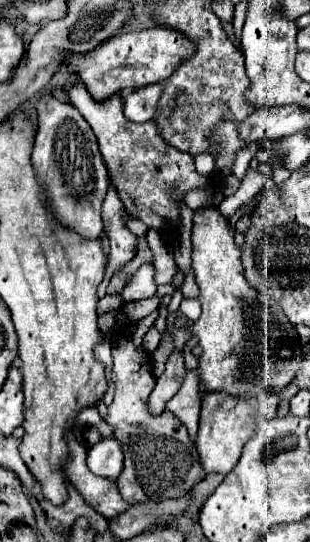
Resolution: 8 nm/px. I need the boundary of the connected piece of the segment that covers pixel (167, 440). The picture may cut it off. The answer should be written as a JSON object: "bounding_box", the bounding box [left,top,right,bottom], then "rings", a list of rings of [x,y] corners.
{"bounding_box":[106,331,206,505],"rings":[[[116,331],[116,345],[112,349],[114,373],[118,377],[114,401],[108,407],[106,423],[116,429],[114,437],[122,445],[124,453],[124,471],[116,479],[122,499],[130,505],[142,501],[158,501],[182,497],[206,475],[200,467],[198,451],[194,441],[190,441],[184,423],[170,411],[154,417],[148,413],[148,397],[156,383],[148,357],[142,349],[134,347],[130,331]]]}

